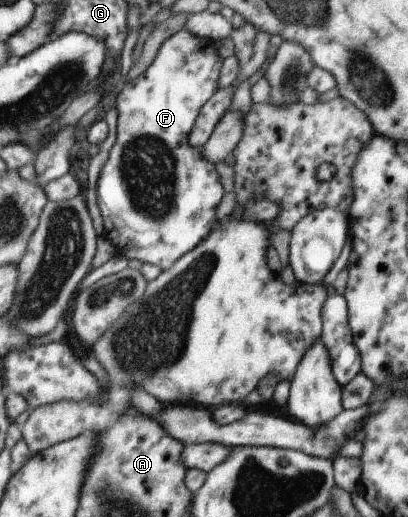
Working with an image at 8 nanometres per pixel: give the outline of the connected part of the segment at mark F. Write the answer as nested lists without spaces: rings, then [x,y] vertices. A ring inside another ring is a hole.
[[[187,29],[164,40],[149,68],[136,79],[128,79],[119,88],[115,107],[118,109],[116,143],[108,154],[96,192],[104,218],[104,235],[119,255],[142,263],[171,269],[183,256],[191,252],[216,228],[216,206],[222,198],[222,184],[214,165],[203,158],[200,150],[190,144],[191,130],[203,106],[216,92],[222,58],[214,44],[198,38]]]

